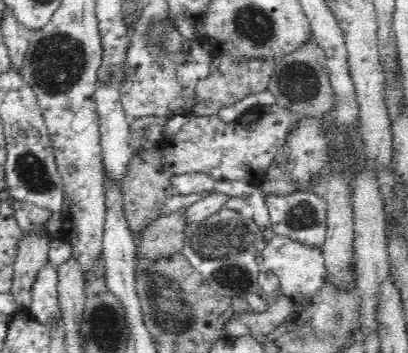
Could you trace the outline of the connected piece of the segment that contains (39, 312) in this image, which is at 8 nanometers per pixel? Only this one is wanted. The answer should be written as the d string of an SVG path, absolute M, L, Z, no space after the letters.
M49 261L36 274L32 284L32 301L29 310L38 322L48 329L55 324L56 318L61 317L58 293L58 270Z

